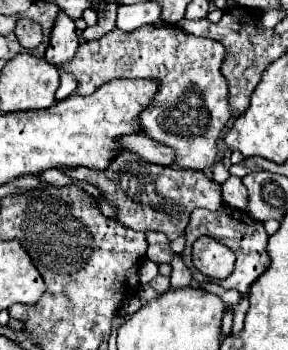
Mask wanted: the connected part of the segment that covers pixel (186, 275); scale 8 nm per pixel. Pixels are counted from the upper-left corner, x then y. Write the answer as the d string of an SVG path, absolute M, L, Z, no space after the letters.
M175 255L175 259L171 261L171 267L173 267L173 273L171 273L171 289L183 289L183 287L191 287L193 285L191 271L181 261L181 255Z

